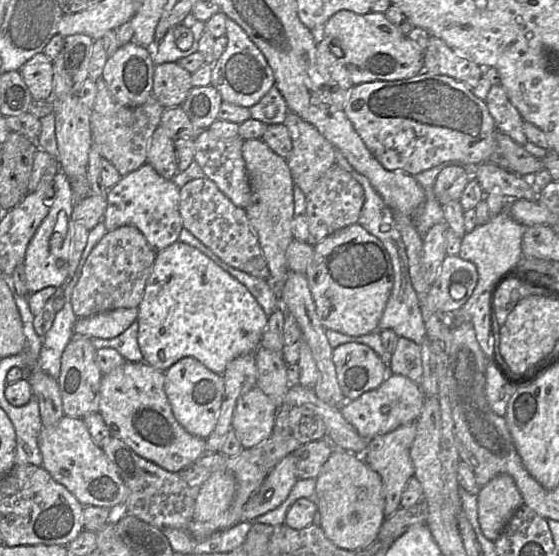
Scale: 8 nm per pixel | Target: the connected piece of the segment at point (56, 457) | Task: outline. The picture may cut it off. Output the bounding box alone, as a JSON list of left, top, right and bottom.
[38,415,128,509]

